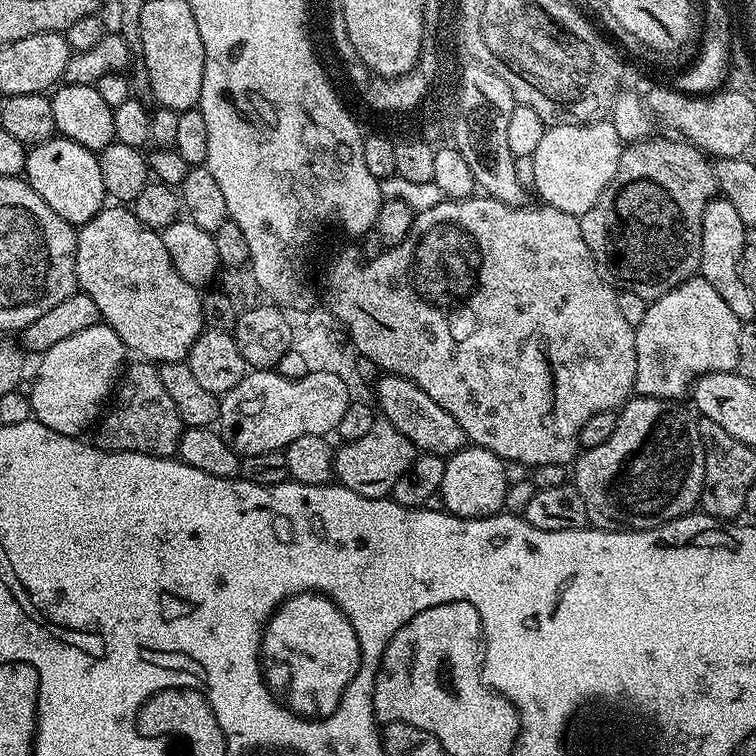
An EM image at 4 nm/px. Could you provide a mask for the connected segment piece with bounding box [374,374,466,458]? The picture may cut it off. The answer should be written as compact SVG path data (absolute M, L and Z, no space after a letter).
M384 374L379 378L381 380L374 384L374 400L383 419L388 420L394 430L406 434L416 449L429 456L447 458L465 447L466 437L462 426L458 426L458 422L454 422L454 418L450 418L450 414L446 414L446 410L442 410L442 406L438 406L438 402L434 402L426 390L422 390L422 386L395 374Z

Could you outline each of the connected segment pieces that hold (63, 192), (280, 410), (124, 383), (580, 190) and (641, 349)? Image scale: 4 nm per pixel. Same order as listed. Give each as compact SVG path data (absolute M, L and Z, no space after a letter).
M59 134L41 144L33 144L27 149L23 175L31 188L66 223L79 226L90 222L106 206L106 193L102 186L102 166L99 155L78 142L70 142Z
M252 370L242 378L234 390L225 394L220 402L220 418L218 431L221 438L241 456L253 456L254 454L266 454L278 452L288 447L294 438L302 438L306 434L318 434L328 436L335 433L342 414L346 414L349 406L346 382L338 378L338 374L326 374L325 372L309 372L307 376L291 380L274 370Z
M152 362L129 363L114 392L116 405L103 413L95 429L95 443L108 452L141 452L151 456L176 456L182 425L180 415L162 386L159 367Z
M611 119L597 120L591 124L554 124L543 134L542 142L538 142L538 150L534 150L534 184L533 189L541 196L543 203L550 208L557 208L566 214L579 217L610 186L610 178L614 178L618 170L618 162L622 151L622 141L618 130L614 130Z
M699 274L686 282L674 286L666 294L649 303L646 318L642 318L636 330L636 371L635 391L641 396L662 398L663 400L683 401L689 395L696 379L708 372L734 372L738 366L738 334L742 321L734 318L730 306L722 302L718 290L710 286Z

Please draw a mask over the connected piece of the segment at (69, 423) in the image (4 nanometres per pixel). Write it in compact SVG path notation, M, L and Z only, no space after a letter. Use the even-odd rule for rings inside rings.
M101 322L56 342L44 350L33 377L31 415L63 436L79 437L101 417L106 396L113 393L124 370L126 349L118 334ZM104 404L104 405L103 405Z

